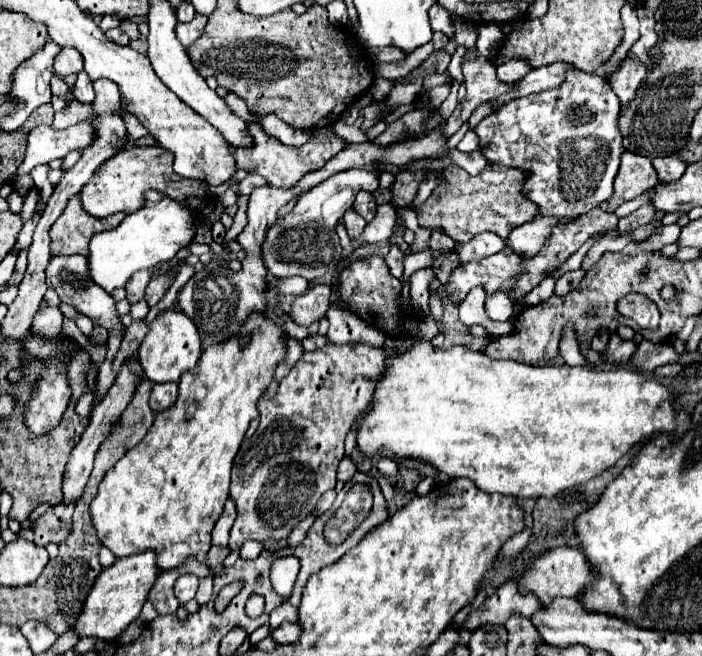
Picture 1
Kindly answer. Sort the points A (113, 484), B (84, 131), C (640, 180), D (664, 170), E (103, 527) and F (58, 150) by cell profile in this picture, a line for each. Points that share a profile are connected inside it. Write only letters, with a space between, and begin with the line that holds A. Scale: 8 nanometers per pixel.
A E
B F
C
D

